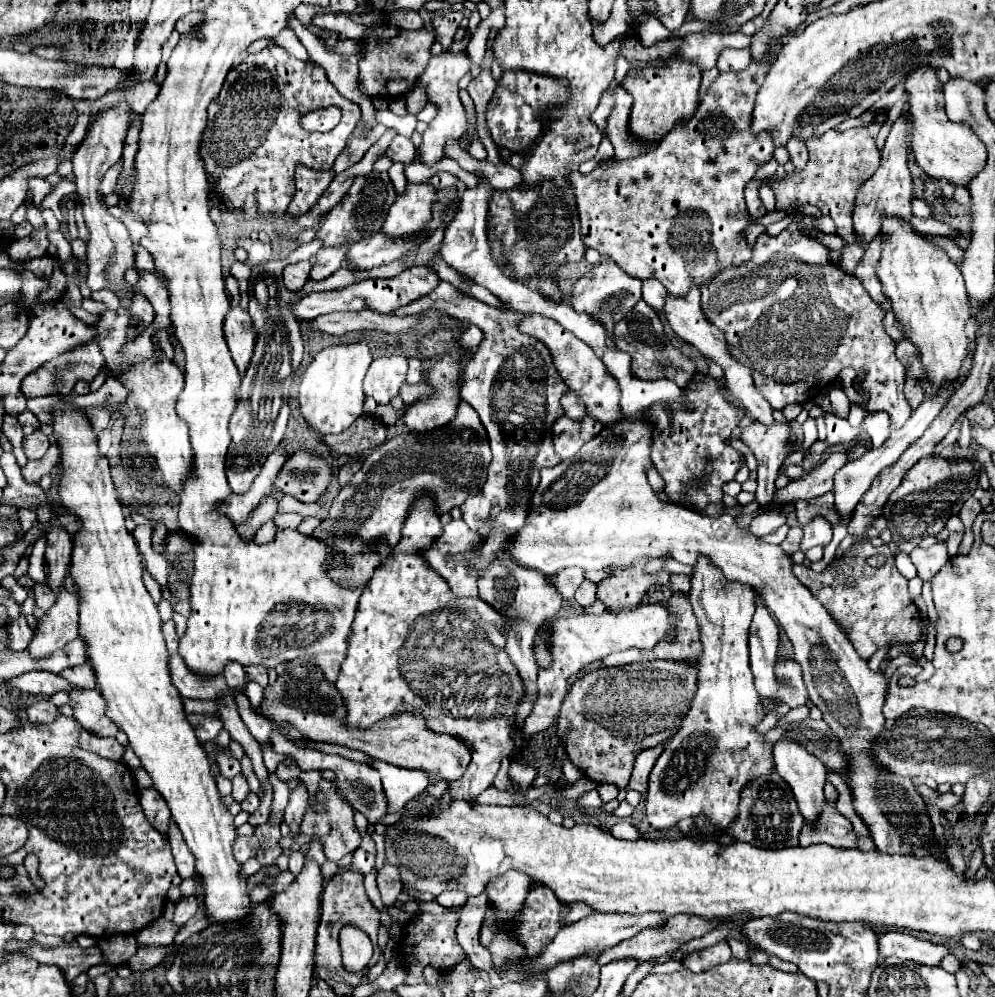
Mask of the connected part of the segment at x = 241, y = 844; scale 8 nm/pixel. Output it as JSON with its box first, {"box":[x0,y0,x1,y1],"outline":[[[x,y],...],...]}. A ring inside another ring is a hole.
{"box":[232,837,258,865],"outline":[[[236,837],[234,845],[232,845],[232,851],[234,851],[236,863],[242,865],[246,859],[256,857],[256,851],[258,851],[258,839],[256,839],[256,837]]]}

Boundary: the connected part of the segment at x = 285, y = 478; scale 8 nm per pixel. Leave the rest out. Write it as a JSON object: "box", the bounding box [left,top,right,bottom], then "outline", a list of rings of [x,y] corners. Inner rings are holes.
{"box":[274,451,332,503],"outline":[[[298,451],[292,459],[286,461],[274,485],[286,495],[294,495],[304,503],[314,503],[328,487],[330,475],[332,469],[324,459]]]}

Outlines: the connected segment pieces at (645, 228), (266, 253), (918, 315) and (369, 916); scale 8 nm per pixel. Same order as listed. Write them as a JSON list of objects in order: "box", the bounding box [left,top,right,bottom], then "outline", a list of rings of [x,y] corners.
[{"box":[570,45,780,297],"outline":[[[774,45],[772,55],[764,63],[752,61],[746,71],[720,73],[694,117],[686,125],[676,125],[652,153],[628,161],[612,157],[600,161],[592,173],[572,173],[570,181],[578,197],[582,241],[602,257],[610,257],[630,277],[642,281],[658,279],[676,297],[686,297],[692,283],[702,287],[722,269],[750,261],[752,247],[746,241],[750,215],[744,203],[744,189],[754,179],[758,167],[768,163],[774,153],[772,137],[768,133],[752,135],[750,121],[756,93],[778,53],[780,47]]]},{"box":[238,239,272,267],"outline":[[[240,239],[238,241],[238,247],[242,247],[242,249],[246,249],[246,253],[248,253],[248,265],[250,267],[254,267],[254,265],[262,265],[262,263],[266,263],[268,259],[270,259],[270,255],[272,255],[272,249],[270,249],[270,245],[266,245],[266,243],[262,243],[262,241],[252,241],[252,239]]]},{"box":[876,217,968,383],"outline":[[[882,217],[882,255],[876,275],[892,301],[894,315],[908,339],[918,345],[922,363],[934,383],[950,383],[958,377],[968,353],[964,325],[968,321],[968,297],[958,265],[930,241],[930,235],[912,229],[902,217]]]},{"box":[314,869,380,977],"outline":[[[348,869],[342,875],[332,877],[322,891],[322,915],[318,925],[318,937],[316,937],[316,949],[314,949],[314,973],[326,973],[330,977],[342,977],[346,971],[342,969],[342,957],[340,957],[340,945],[338,945],[338,933],[344,925],[356,925],[362,931],[366,931],[376,947],[376,935],[380,927],[380,911],[370,903],[366,891],[364,891],[364,873]]]}]

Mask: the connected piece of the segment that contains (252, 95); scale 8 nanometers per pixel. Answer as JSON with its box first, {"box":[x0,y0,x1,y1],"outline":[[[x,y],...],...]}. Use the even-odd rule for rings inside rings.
{"box":[200,63,360,219],"outline":[[[304,63],[306,71],[300,71],[298,75],[290,73],[290,77],[276,77],[274,83],[274,95],[272,89],[242,89],[242,93],[220,95],[210,107],[208,107],[208,129],[204,131],[204,141],[200,141],[200,157],[204,161],[204,169],[210,177],[216,179],[212,185],[212,193],[218,197],[218,203],[228,205],[234,211],[244,211],[246,219],[268,217],[270,213],[276,217],[282,217],[286,213],[286,207],[294,195],[294,169],[298,163],[302,163],[308,169],[314,171],[328,171],[332,169],[336,157],[346,147],[350,133],[354,131],[358,119],[360,119],[360,107],[346,97],[340,99],[340,93],[336,87],[328,81],[322,67],[314,67],[310,63]],[[338,105],[342,109],[342,121],[328,133],[308,133],[298,125],[298,117],[302,117],[308,111],[322,109]]]}

